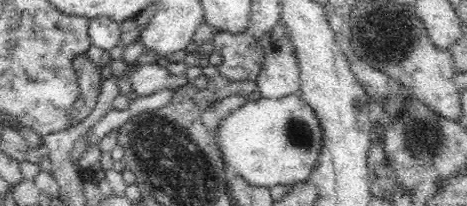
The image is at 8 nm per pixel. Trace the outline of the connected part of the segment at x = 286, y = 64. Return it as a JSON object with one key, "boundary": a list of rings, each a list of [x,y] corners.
{"boundary":[[[279,21],[272,35],[258,44],[266,54],[266,65],[257,77],[257,91],[271,101],[299,93],[299,70],[287,29]]]}

